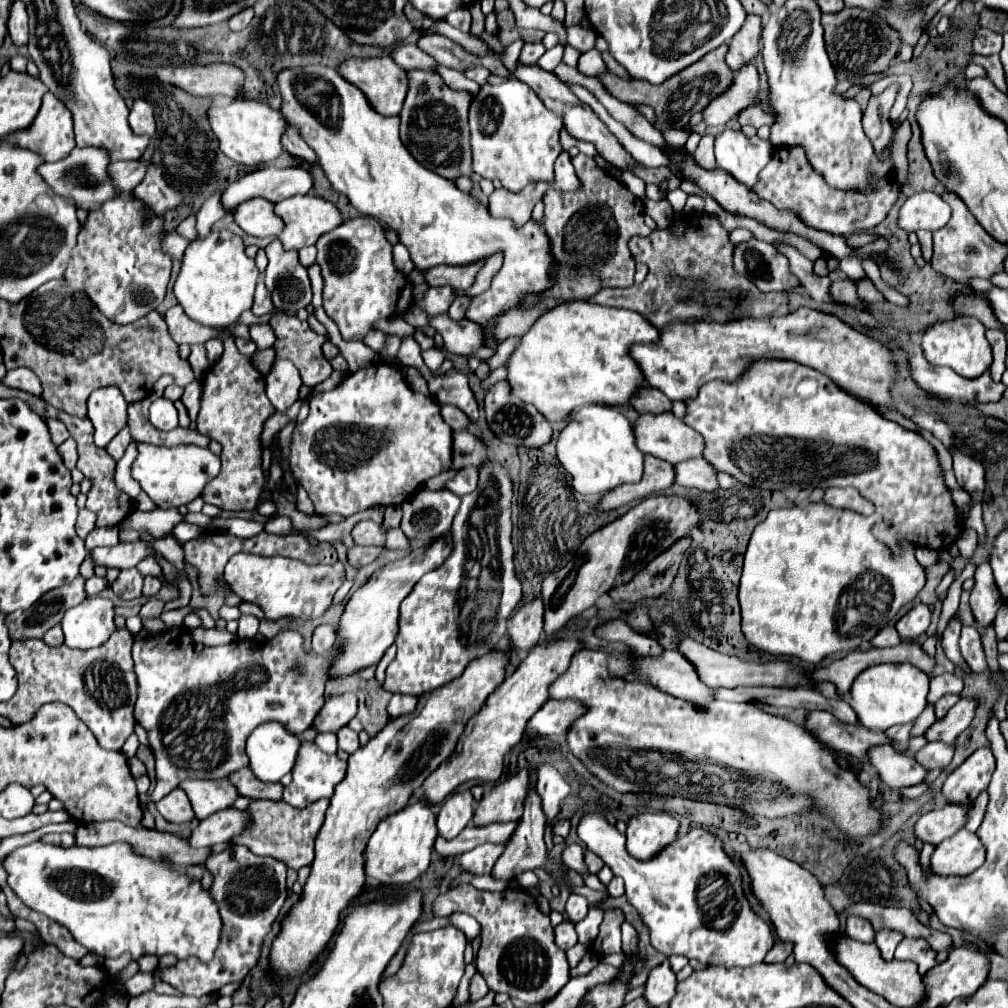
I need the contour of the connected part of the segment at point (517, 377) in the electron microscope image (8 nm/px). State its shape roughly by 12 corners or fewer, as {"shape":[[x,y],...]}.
{"shape":[[549,309],[507,361],[513,395],[549,423],[629,405],[629,355],[661,331],[629,309]]}

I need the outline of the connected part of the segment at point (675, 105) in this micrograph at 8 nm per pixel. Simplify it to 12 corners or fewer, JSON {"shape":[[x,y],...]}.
{"shape":[[717,47],[653,85],[599,75],[611,95],[681,129],[733,83]]}

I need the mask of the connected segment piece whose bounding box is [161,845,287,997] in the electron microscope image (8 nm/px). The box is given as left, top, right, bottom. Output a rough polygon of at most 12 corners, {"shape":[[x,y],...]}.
{"shape":[[231,847],[207,861],[223,915],[211,963],[161,979],[203,997],[241,981],[287,897],[287,865]]}

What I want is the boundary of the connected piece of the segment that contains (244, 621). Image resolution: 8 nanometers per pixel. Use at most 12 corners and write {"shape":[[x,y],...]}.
{"shape":[[255,615],[239,619],[239,637],[255,637],[259,619]]}

